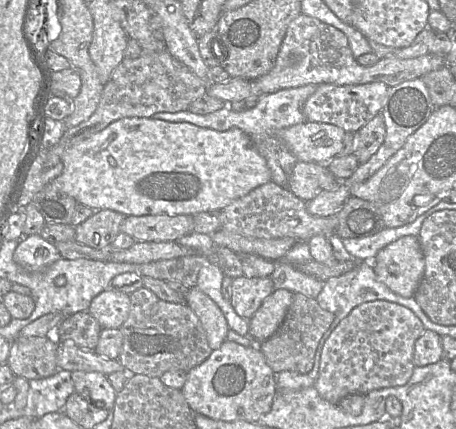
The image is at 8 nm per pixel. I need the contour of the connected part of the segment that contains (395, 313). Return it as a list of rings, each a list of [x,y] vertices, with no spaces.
[[[375,300],[355,307],[332,331],[321,353],[314,387],[324,400],[336,404],[349,395],[405,385],[411,378],[414,345],[426,328],[407,307]]]

